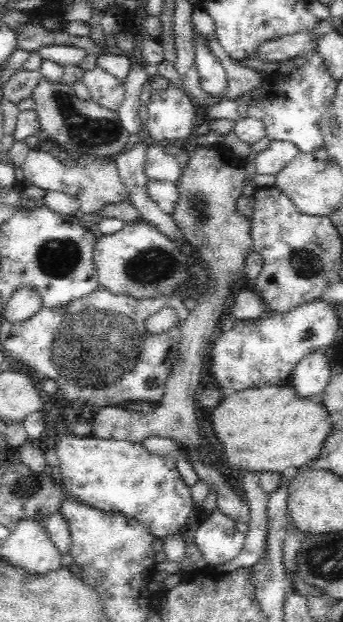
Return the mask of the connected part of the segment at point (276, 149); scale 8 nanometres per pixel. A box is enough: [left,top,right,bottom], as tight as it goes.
[254,141,302,175]

